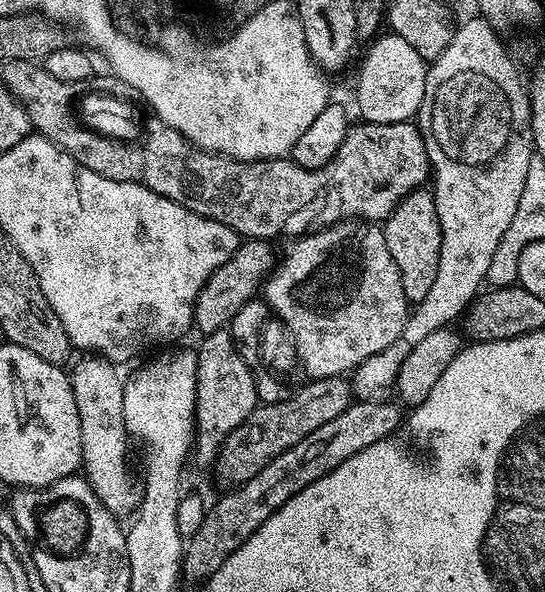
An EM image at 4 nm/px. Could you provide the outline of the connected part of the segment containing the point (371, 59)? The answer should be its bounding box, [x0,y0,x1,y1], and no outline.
[356,32,428,124]

